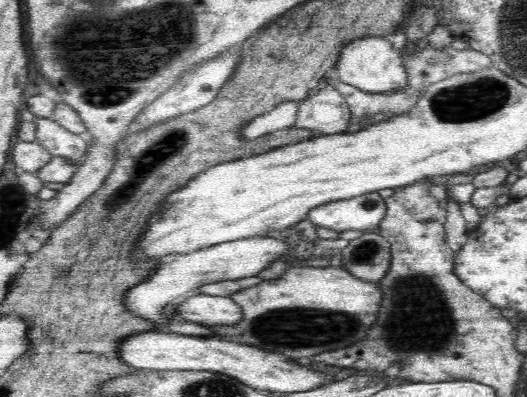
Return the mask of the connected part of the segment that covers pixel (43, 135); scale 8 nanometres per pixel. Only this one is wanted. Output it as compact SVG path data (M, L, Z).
M36 117L37 142L40 143L52 157L63 156L69 162L81 162L87 154L91 136L88 132L77 135L51 118Z

